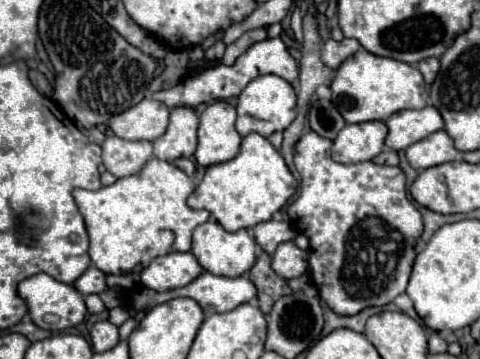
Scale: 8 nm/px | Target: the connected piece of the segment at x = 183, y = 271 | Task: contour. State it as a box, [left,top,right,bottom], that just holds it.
[142,252,202,292]

